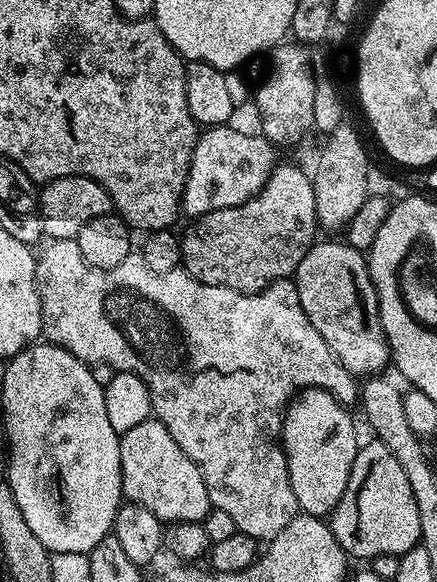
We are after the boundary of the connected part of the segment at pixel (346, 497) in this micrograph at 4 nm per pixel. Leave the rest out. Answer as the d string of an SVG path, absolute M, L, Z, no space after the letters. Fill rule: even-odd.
M371 441L357 450L354 465L350 469L350 481L346 481L346 493L342 493L342 501L332 510L330 526L338 545L344 554L353 560L370 561L379 555L406 554L411 547L420 541L420 522L418 521L418 505L414 505L414 489L410 489L410 481L398 465L398 457L386 449L379 441Z

